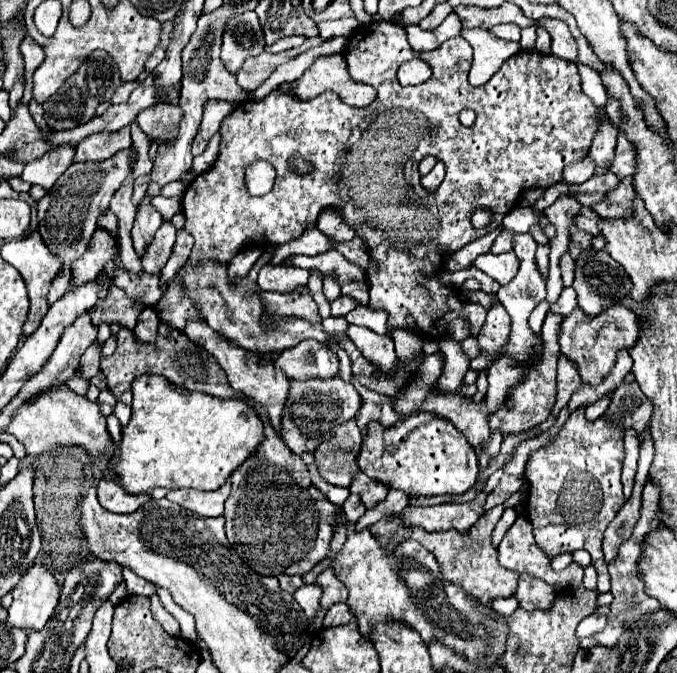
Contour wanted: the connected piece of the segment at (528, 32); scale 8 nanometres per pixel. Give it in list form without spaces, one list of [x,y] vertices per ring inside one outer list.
[[[534,26],[522,28],[519,41],[521,49],[534,50],[536,37],[536,29],[534,29]]]

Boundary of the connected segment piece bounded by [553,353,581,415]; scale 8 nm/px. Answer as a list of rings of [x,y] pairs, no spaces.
[[[559,353],[559,365],[557,365],[557,401],[553,407],[553,415],[559,415],[559,411],[569,403],[571,395],[579,389],[581,379],[577,373],[577,367],[569,357]]]

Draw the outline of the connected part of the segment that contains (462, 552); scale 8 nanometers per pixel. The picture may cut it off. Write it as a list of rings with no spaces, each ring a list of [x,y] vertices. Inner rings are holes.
[[[497,505],[491,511],[483,513],[481,519],[465,533],[461,531],[443,531],[443,533],[427,533],[425,529],[403,529],[403,525],[397,525],[397,521],[389,517],[389,521],[379,521],[371,527],[371,533],[381,541],[381,543],[397,543],[397,541],[405,541],[405,539],[413,539],[419,541],[425,549],[429,549],[439,567],[441,573],[447,581],[463,587],[469,595],[477,597],[483,605],[487,605],[493,597],[511,597],[515,587],[517,587],[517,573],[511,573],[507,569],[503,569],[497,561],[497,549],[491,545],[491,531],[497,525],[497,521],[501,519],[501,513],[505,511],[505,505]],[[385,523],[391,523],[391,529],[397,529],[395,535],[389,535],[389,529],[385,529]]]

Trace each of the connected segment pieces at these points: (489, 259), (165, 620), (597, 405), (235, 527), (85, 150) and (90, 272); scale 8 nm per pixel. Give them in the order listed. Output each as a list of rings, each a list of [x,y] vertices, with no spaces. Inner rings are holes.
[[[513,251],[501,253],[501,255],[485,253],[485,255],[479,255],[473,265],[479,267],[481,271],[485,271],[489,277],[497,279],[501,285],[505,285],[517,275],[519,261],[517,261],[517,255]]]
[[[151,595],[151,611],[153,611],[153,617],[161,623],[161,627],[163,627],[169,635],[173,635],[173,637],[179,637],[179,635],[181,635],[181,629],[179,629],[177,619],[163,609],[163,605],[161,605],[161,601],[159,601],[157,595]]]
[[[610,391],[605,397],[599,401],[589,405],[585,410],[585,417],[589,421],[594,421],[599,418],[609,407],[613,391]]]
[[[267,419],[265,423],[265,441],[259,445],[253,457],[249,457],[233,475],[231,475],[231,495],[225,501],[225,531],[231,545],[257,545],[249,547],[249,555],[245,555],[245,561],[249,567],[253,567],[261,575],[273,575],[273,567],[269,561],[279,561],[279,575],[305,575],[311,571],[321,559],[327,555],[327,545],[333,537],[333,513],[341,509],[339,505],[333,505],[309,479],[309,469],[301,457],[297,457],[281,437],[273,431]]]
[[[129,127],[119,129],[117,133],[97,133],[83,139],[77,145],[75,161],[103,161],[129,145],[131,145]]]
[[[97,229],[89,241],[87,253],[73,261],[73,281],[71,285],[83,285],[85,281],[93,281],[117,253],[117,237],[107,229]]]

